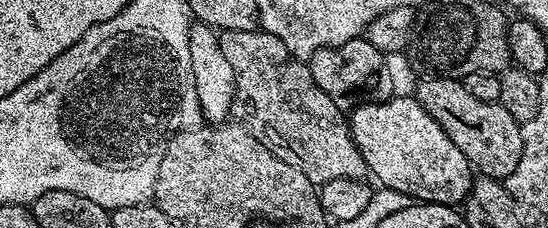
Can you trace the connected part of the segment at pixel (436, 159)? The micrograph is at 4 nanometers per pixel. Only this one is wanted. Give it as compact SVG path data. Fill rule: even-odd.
M394 95L387 101L357 106L348 118L349 130L363 155L365 168L377 176L377 185L399 191L414 202L460 206L471 191L475 170L467 155L447 139L447 131L427 115L416 96Z

